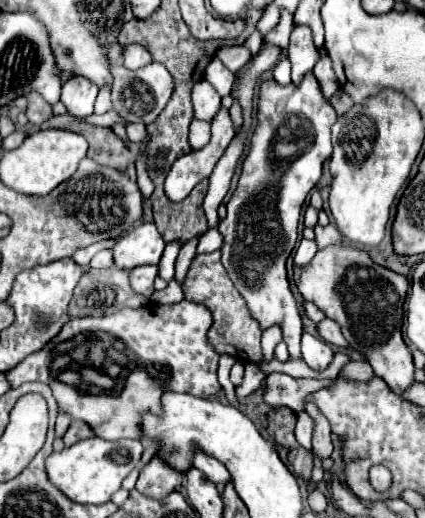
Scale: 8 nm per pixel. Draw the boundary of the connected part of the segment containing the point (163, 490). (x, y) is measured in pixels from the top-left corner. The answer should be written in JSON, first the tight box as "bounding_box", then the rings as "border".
{"bounding_box":[137,458,185,498],"border":[[[153,458],[139,472],[137,490],[151,498],[165,498],[173,490],[177,490],[185,480],[185,474],[171,468],[163,458]]]}

